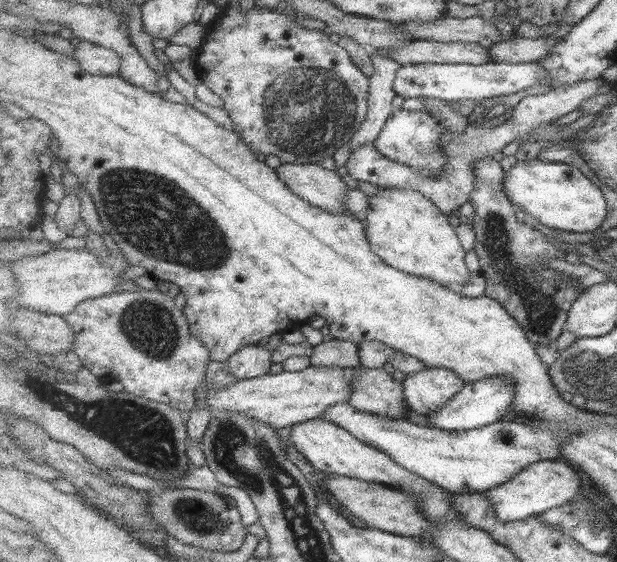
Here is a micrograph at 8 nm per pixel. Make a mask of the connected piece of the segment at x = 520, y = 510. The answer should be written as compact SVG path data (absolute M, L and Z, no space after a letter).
M542 460L520 472L507 484L502 484L493 490L487 490L485 494L492 500L498 512L498 517L502 521L516 521L537 517L545 511L567 505L568 502L571 502L581 493L583 478L573 470L573 467L573 464L569 466L567 462L561 462L561 460Z

